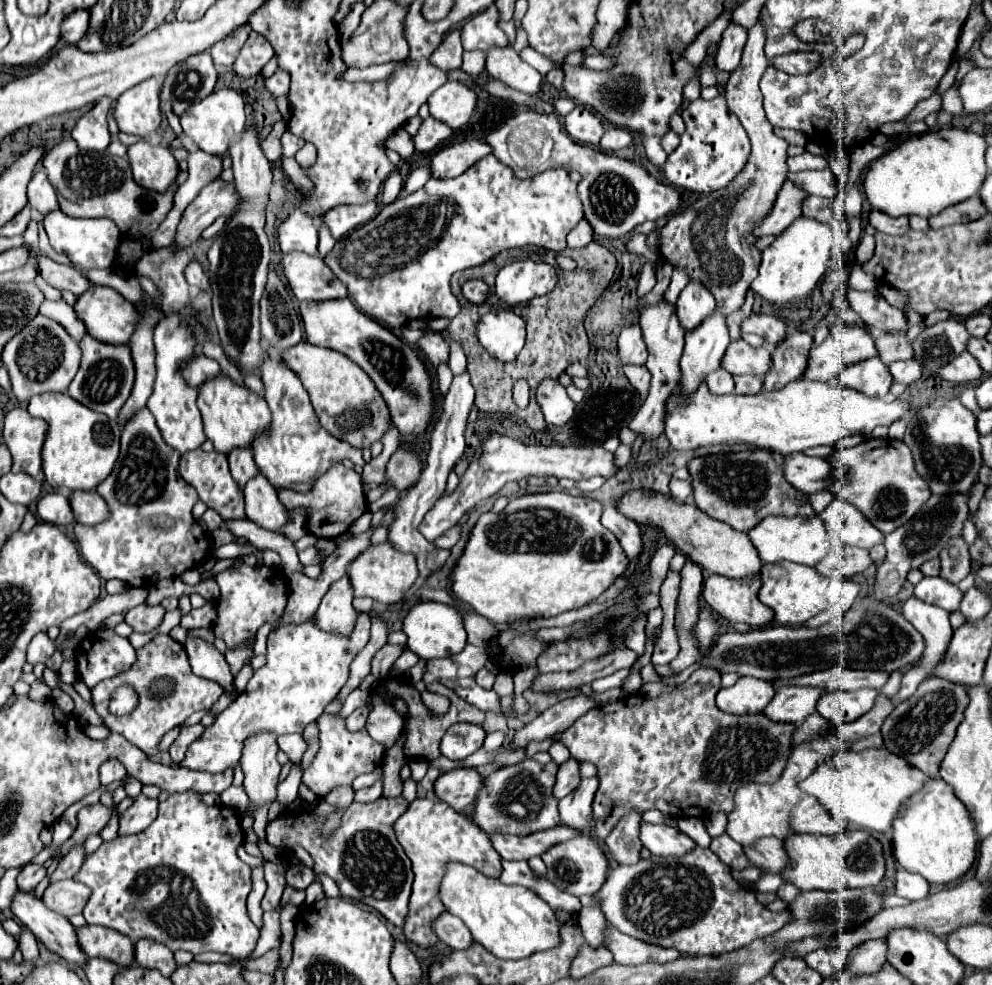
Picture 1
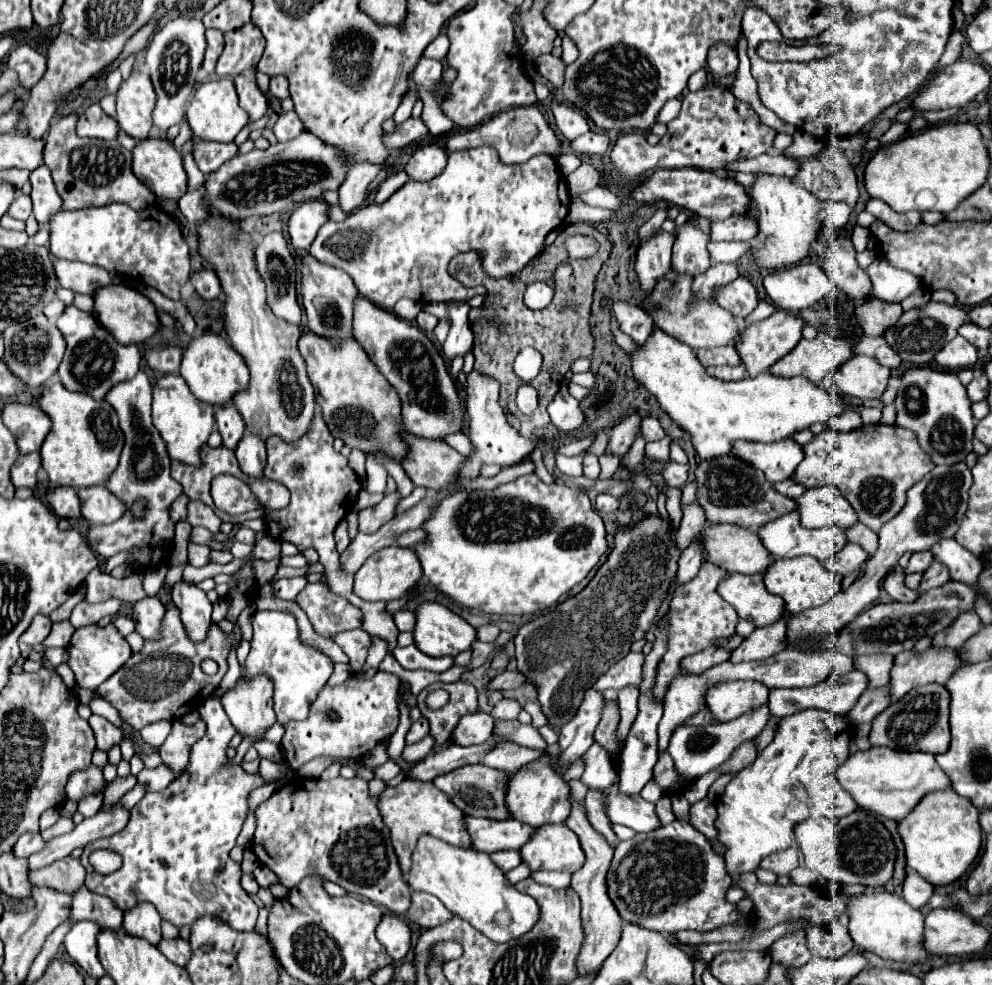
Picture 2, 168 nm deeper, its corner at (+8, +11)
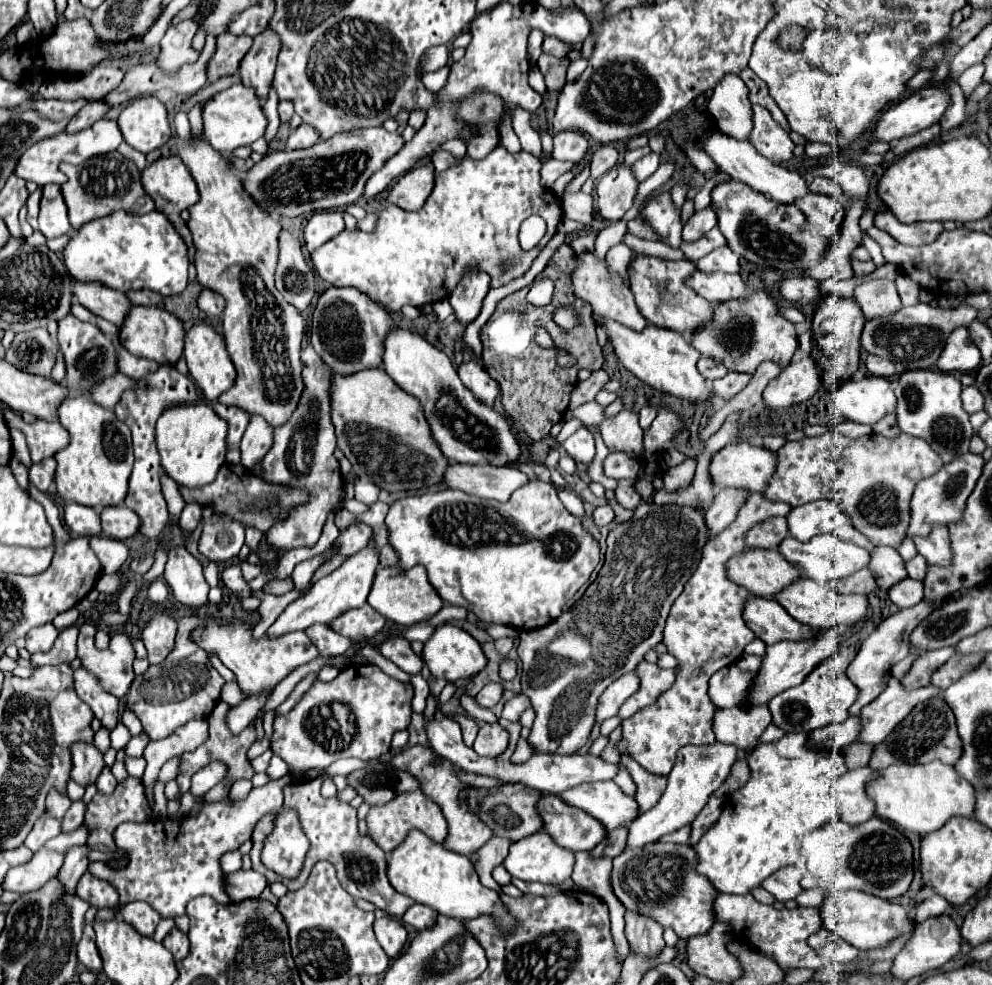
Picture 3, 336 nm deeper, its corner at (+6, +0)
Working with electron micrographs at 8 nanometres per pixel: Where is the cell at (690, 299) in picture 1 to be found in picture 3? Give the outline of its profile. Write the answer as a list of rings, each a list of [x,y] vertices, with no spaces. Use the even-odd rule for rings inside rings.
[[[708,205],[702,211],[696,211],[686,223],[684,223],[684,231],[682,231],[682,239],[684,241],[696,241],[698,237],[706,235],[712,227],[716,227],[718,219],[716,219],[716,211],[712,205]]]

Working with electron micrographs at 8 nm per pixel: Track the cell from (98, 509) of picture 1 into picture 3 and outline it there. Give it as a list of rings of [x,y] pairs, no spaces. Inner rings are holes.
[[[116,505],[114,509],[102,509],[102,531],[104,535],[124,541],[140,531],[140,517],[126,505]]]

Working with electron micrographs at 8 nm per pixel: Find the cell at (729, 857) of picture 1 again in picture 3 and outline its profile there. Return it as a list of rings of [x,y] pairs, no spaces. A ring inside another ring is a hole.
[[[710,795],[708,803],[704,805],[704,809],[698,813],[698,817],[692,821],[692,831],[690,831],[690,845],[694,845],[694,841],[698,841],[698,837],[702,837],[702,833],[718,819],[718,813],[722,811],[722,801],[716,795]]]

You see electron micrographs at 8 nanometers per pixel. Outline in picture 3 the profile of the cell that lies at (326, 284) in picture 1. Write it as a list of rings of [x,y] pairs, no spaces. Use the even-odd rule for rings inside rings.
[[[330,287],[320,295],[312,315],[310,343],[336,375],[352,375],[362,369],[382,367],[384,339],[394,327],[396,321],[392,315],[382,305],[370,301],[370,297],[366,297],[362,291],[350,287]]]

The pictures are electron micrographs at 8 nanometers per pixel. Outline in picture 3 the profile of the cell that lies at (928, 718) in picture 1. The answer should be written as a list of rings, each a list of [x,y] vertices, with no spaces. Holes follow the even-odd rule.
[[[934,697],[922,705],[916,705],[914,713],[910,713],[910,717],[906,717],[906,721],[902,721],[902,725],[898,725],[898,729],[894,729],[894,733],[890,733],[890,737],[886,737],[886,741],[882,741],[878,749],[874,749],[870,767],[874,771],[880,771],[890,765],[930,763],[934,759],[954,765],[960,757],[962,757],[962,739],[956,731],[954,713],[942,697]]]

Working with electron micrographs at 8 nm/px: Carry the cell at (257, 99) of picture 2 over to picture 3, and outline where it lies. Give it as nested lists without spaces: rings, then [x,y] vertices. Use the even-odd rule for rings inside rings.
[[[266,29],[264,33],[254,37],[254,43],[246,57],[240,61],[240,77],[244,85],[250,85],[256,89],[260,99],[268,97],[268,89],[274,79],[276,69],[276,57],[280,53],[280,37],[272,29]]]

